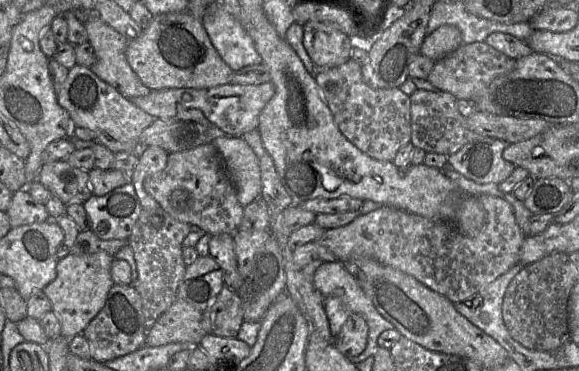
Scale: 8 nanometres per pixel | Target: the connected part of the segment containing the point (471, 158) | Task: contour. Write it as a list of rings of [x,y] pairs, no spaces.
[[[496,138],[468,143],[448,156],[448,164],[478,184],[500,184],[516,167],[503,158],[506,146],[506,142]]]

